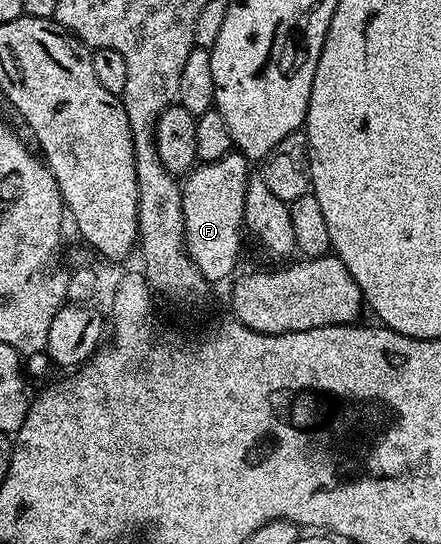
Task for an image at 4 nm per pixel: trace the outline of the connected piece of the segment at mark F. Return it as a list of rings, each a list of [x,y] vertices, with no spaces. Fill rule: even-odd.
[[[233,150],[214,162],[197,163],[183,177],[180,193],[184,219],[184,249],[209,282],[224,279],[227,281],[237,271],[235,268],[240,260],[240,232],[245,231],[244,203],[246,182],[250,175],[248,167],[248,157]]]

